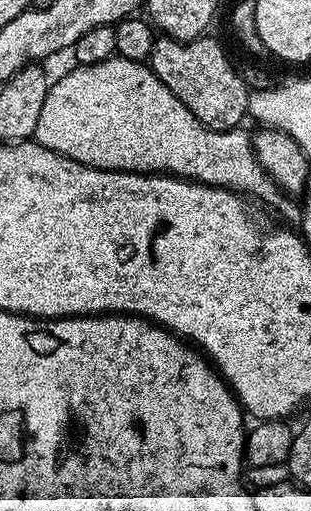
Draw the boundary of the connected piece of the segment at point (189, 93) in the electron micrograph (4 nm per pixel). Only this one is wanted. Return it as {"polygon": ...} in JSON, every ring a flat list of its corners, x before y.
{"polygon":[[166,36,156,37,149,65,151,71,161,80,161,84,165,84,165,88,169,88,169,92,173,92,173,96,177,96,177,100,181,100,181,104,185,104,185,108,189,108,189,112,193,112,193,116,201,120,201,124,205,124,210,130,233,130,242,123,239,122,242,118,248,117,249,87,244,82,242,73,237,68,235,71,234,64,227,59,222,44,217,39,209,37,202,36,189,42,179,42]]}

